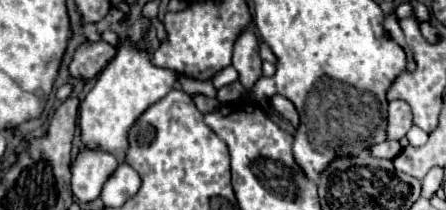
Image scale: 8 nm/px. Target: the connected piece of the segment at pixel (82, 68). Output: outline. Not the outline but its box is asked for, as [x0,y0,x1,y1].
[70,43,116,79]

